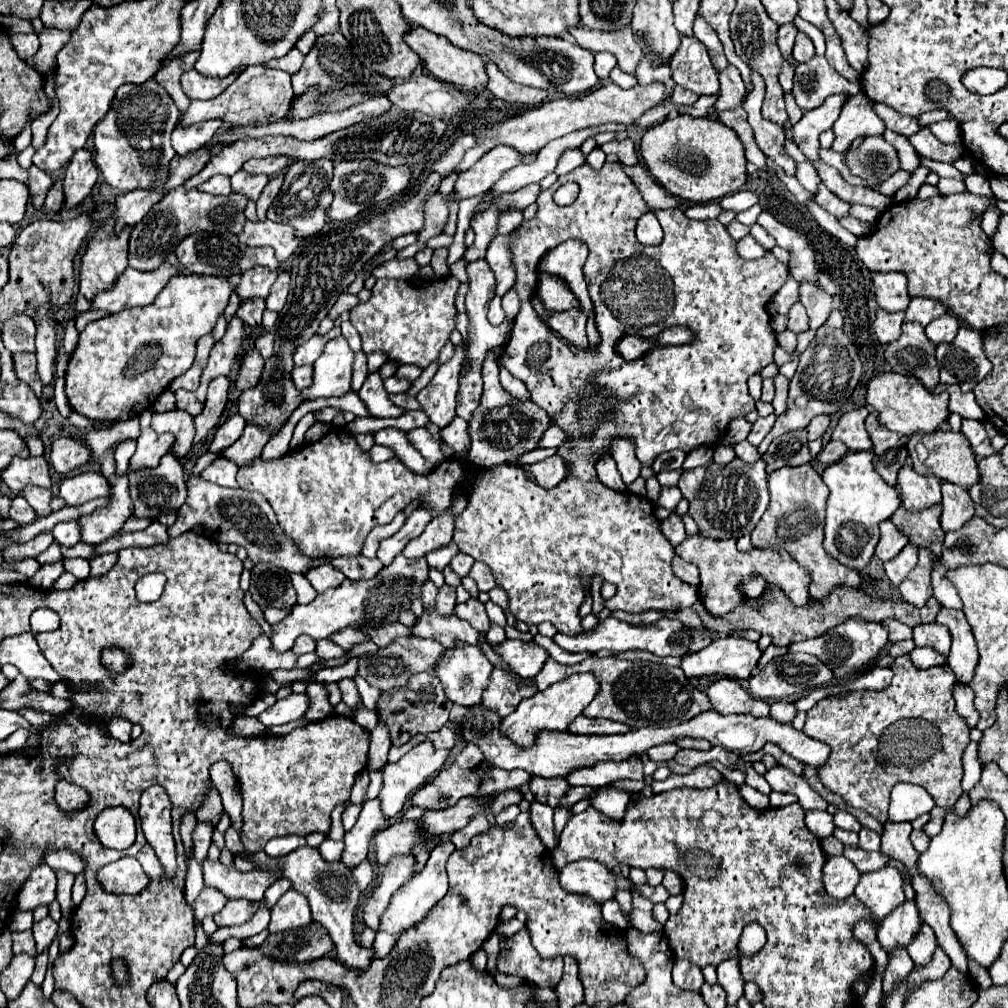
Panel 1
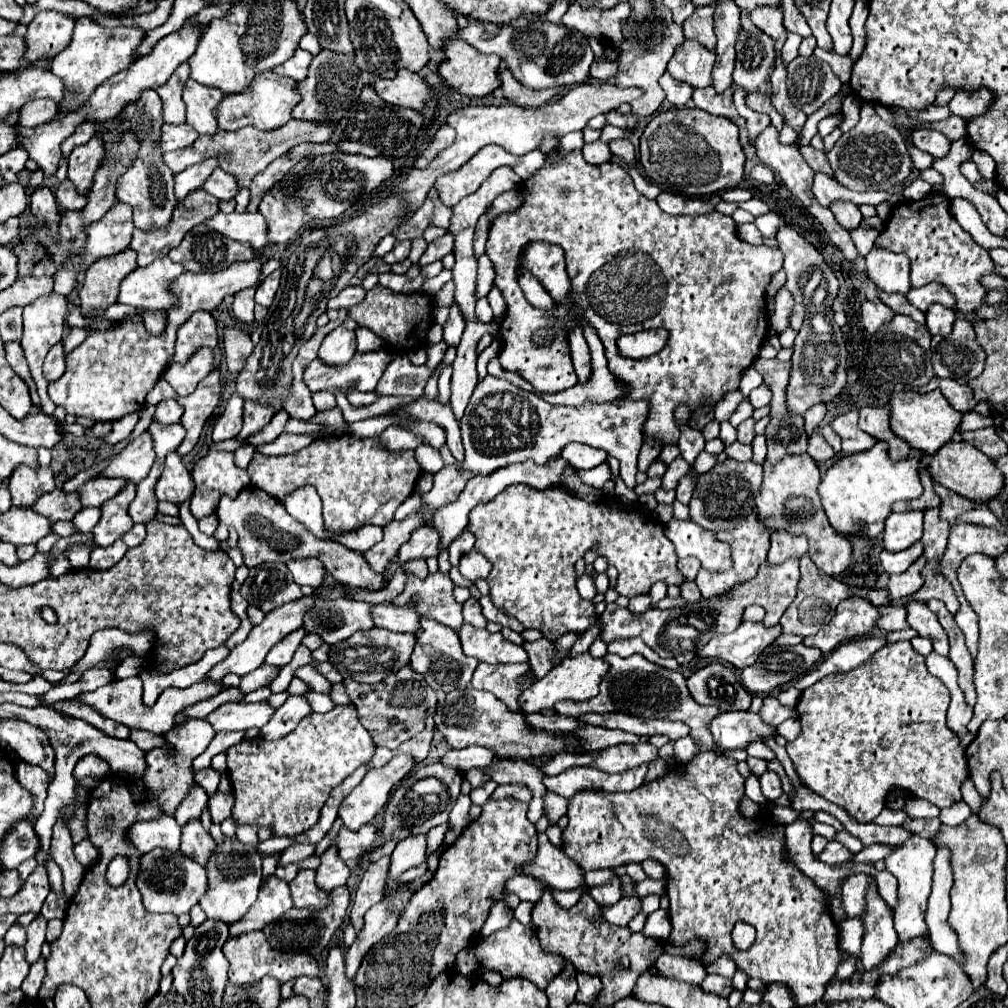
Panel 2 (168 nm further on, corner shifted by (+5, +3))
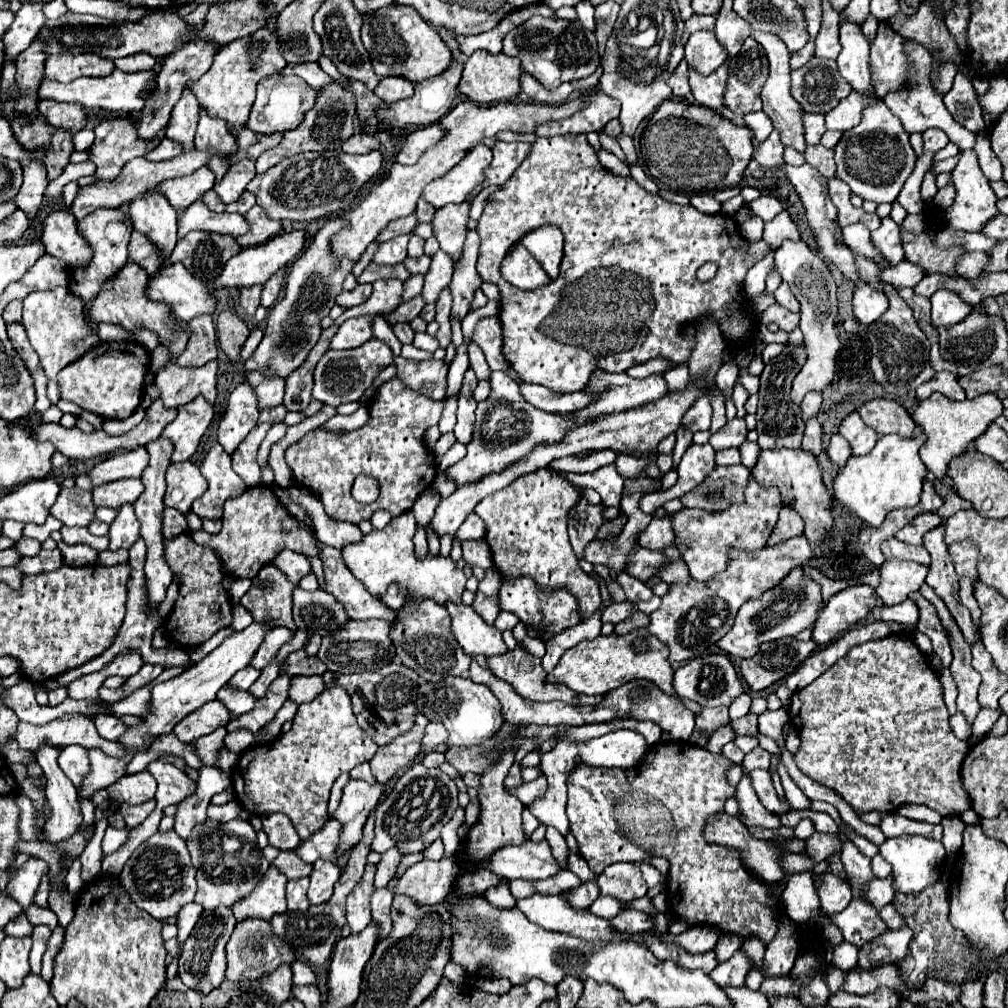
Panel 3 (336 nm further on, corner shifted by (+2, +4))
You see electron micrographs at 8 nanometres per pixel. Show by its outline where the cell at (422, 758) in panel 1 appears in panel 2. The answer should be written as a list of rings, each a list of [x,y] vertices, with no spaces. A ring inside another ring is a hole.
[[[397,755],[387,765],[367,771],[363,781],[339,805],[339,819],[355,831],[369,823],[387,803],[389,791],[413,769],[413,765],[409,757]]]

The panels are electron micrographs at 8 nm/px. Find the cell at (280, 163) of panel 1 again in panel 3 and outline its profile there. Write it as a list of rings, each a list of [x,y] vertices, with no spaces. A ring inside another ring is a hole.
[[[358,132],[342,142],[342,152],[350,152],[350,154],[366,154],[366,152],[378,150],[378,148],[380,148],[378,138],[364,134],[364,132]]]

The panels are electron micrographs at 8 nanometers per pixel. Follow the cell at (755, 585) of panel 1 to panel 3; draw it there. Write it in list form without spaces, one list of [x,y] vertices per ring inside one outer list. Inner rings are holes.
[[[752,478],[746,488],[746,502],[734,504],[734,508],[728,508],[726,512],[698,512],[684,508],[674,514],[674,532],[678,532],[678,542],[682,544],[682,560],[686,562],[690,576],[696,582],[708,582],[714,574],[724,572],[730,556],[730,550],[740,552],[756,552],[766,548],[766,542],[778,522],[778,512],[782,508],[782,500],[778,496],[778,490],[764,490],[760,488]]]

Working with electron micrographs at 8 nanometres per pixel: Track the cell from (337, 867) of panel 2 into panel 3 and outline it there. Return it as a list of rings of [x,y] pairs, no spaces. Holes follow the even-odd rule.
[[[318,860],[310,874],[308,898],[310,904],[324,904],[332,896],[332,888],[340,878],[340,868],[334,862]]]

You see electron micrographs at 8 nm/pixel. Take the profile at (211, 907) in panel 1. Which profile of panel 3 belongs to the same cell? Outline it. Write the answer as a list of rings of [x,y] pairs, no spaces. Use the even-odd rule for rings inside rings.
[[[176,832],[154,834],[142,842],[126,862],[120,880],[134,904],[158,920],[176,916],[184,904],[194,900],[196,894],[196,870],[192,866],[186,842]]]

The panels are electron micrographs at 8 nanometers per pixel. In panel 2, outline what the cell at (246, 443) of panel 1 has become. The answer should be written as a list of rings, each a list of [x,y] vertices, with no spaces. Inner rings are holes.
[[[245,401],[245,423],[243,423],[243,429],[239,433],[241,439],[257,433],[263,429],[263,425],[267,425],[267,421],[271,421],[275,409],[271,409],[271,405],[261,405],[261,403],[255,403],[255,401]]]

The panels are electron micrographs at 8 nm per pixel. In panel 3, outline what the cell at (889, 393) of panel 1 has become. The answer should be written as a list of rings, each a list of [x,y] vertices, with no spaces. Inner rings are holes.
[[[934,392],[930,398],[926,400],[918,400],[918,406],[912,410],[912,420],[922,428],[922,432],[926,434],[926,442],[920,448],[920,458],[922,462],[932,468],[930,472],[936,474],[936,478],[946,476],[946,466],[948,462],[966,452],[966,446],[978,438],[984,428],[994,422],[998,416],[1002,416],[1004,406],[1002,400],[994,394],[984,394],[978,396],[974,400],[962,400],[962,402],[950,402],[946,396]]]

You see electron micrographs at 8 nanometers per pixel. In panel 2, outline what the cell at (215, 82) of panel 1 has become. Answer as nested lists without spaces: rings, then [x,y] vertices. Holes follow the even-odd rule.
[[[189,79],[183,91],[183,101],[187,103],[187,125],[191,125],[199,135],[217,133],[217,107],[225,95],[219,89],[209,89]]]

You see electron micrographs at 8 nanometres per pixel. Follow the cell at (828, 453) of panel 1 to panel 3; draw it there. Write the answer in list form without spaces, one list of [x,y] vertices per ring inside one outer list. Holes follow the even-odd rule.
[[[810,418],[806,422],[806,432],[802,440],[802,450],[818,456],[822,452],[822,426],[816,418]]]

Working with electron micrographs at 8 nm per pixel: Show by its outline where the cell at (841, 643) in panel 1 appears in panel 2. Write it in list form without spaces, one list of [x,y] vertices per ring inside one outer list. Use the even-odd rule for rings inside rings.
[[[849,597],[837,605],[831,623],[823,625],[817,635],[805,637],[803,643],[807,647],[821,649],[823,655],[829,655],[841,643],[867,635],[875,627],[877,619],[879,609],[871,605],[871,601],[861,597]]]

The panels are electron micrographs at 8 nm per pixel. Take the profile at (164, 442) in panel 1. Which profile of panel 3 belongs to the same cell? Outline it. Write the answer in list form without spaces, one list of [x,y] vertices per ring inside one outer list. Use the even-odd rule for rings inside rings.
[[[138,446],[134,450],[120,452],[120,454],[106,458],[104,462],[96,464],[88,474],[94,486],[122,480],[122,478],[140,478],[144,468],[148,466],[148,460],[150,460],[148,450],[144,446]]]

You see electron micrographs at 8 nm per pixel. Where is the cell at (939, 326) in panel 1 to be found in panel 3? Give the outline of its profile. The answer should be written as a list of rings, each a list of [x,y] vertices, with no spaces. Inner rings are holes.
[[[944,288],[938,290],[930,298],[930,302],[932,302],[932,324],[936,328],[940,328],[940,326],[942,328],[954,326],[954,324],[962,322],[970,314],[970,310],[972,310],[972,306],[966,306],[958,298],[958,294],[954,294],[950,290],[944,290]]]

